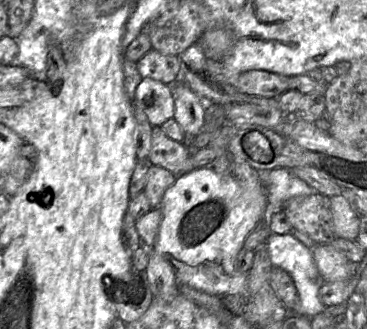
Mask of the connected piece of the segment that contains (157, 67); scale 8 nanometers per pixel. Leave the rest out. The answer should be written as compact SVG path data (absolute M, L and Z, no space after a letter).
M152 48L137 61L137 68L142 78L173 85L181 78L183 63L176 55L163 54Z

